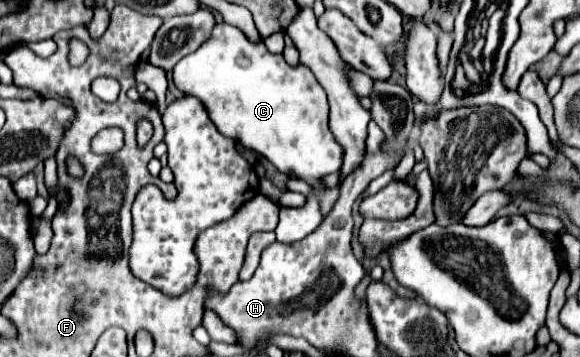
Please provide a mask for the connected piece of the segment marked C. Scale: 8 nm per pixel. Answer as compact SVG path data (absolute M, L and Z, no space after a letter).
M225 22L217 24L215 32L211 32L211 40L207 40L203 48L175 64L173 80L177 88L183 90L183 94L197 96L205 104L211 122L223 136L259 152L277 170L305 180L315 192L325 192L327 186L323 184L323 178L341 170L345 152L329 130L327 96L321 84L315 80L313 72L301 62L295 66L287 64L281 54L271 54L265 44L251 44L239 28Z

